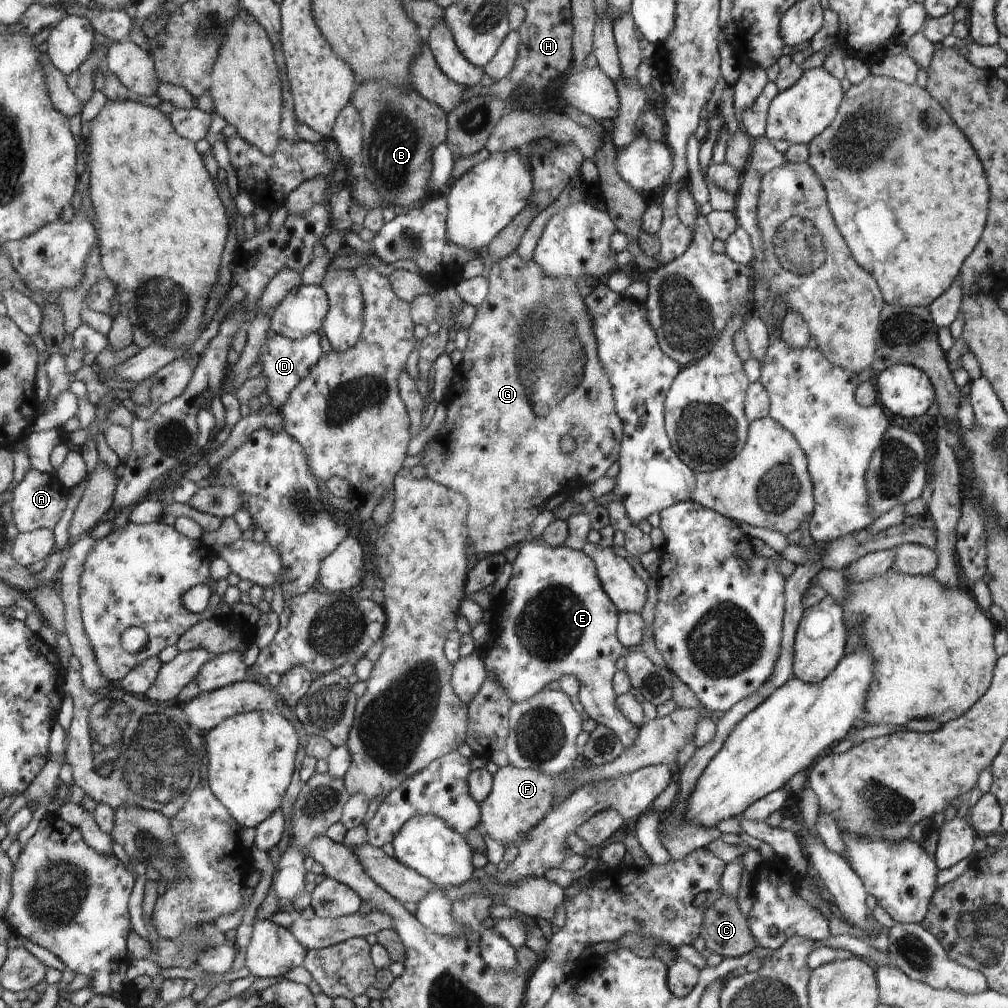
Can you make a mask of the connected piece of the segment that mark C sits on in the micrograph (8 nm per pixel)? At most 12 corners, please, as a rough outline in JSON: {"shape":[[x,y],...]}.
{"shape":[[722,891],[700,936],[723,959],[758,946],[736,898]]}

